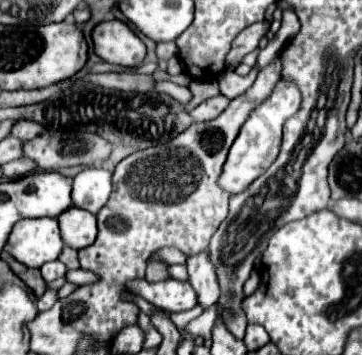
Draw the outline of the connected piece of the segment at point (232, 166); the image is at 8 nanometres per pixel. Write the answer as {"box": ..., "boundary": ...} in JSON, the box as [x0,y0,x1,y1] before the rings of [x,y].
{"box":[218,78,302,194],"boundary":[[[280,78],[276,82],[274,90],[270,92],[270,96],[254,112],[250,112],[238,138],[234,140],[234,146],[230,148],[228,160],[224,164],[224,172],[218,180],[226,192],[236,194],[236,192],[246,190],[260,174],[266,172],[266,168],[270,168],[270,164],[276,160],[278,150],[280,150],[282,124],[298,112],[298,106],[302,104],[300,98],[302,98],[302,94],[300,94],[298,86],[294,86],[294,82],[290,82],[288,78]]]}

